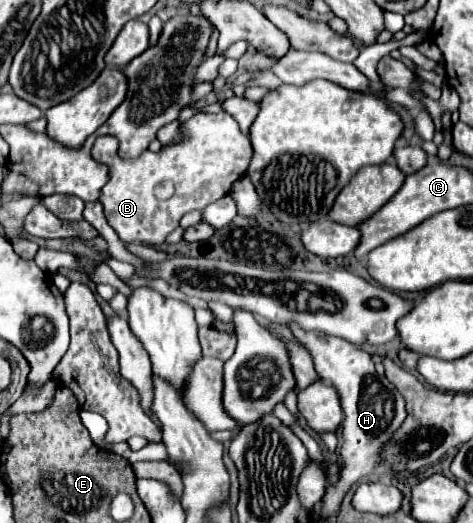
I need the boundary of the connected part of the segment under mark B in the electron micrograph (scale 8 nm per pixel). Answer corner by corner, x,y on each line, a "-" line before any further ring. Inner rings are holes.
199,113
181,123
181,139
163,145
159,153
143,151
139,159
115,159
109,163
109,181
105,183
99,203
103,205
109,225
123,243
159,245
179,227
179,219
195,209
219,201
229,193
233,181
247,173
253,149
249,137
227,113
-
173,183
169,197
157,195
157,187

